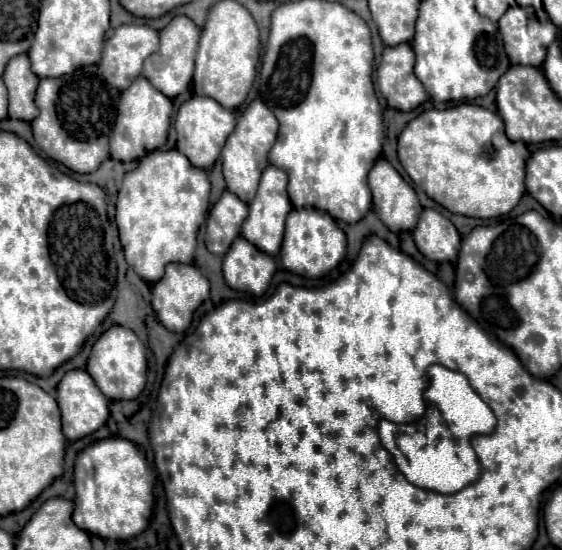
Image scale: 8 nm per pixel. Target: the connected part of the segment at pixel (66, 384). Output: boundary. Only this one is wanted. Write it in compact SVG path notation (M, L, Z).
M70 370L64 374L56 388L56 402L62 412L62 432L68 440L80 440L96 432L108 420L108 398L96 388L92 376L86 370Z

